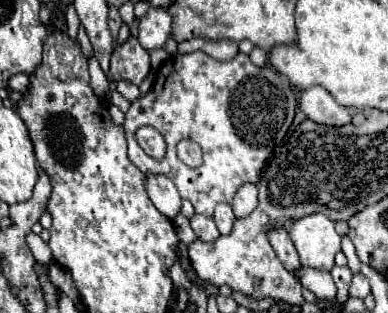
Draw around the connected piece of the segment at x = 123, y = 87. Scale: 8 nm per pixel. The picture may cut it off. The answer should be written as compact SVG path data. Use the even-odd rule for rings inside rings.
M117 81L117 91L127 99L127 101L135 101L141 93L139 93L139 87L129 83L129 81Z

